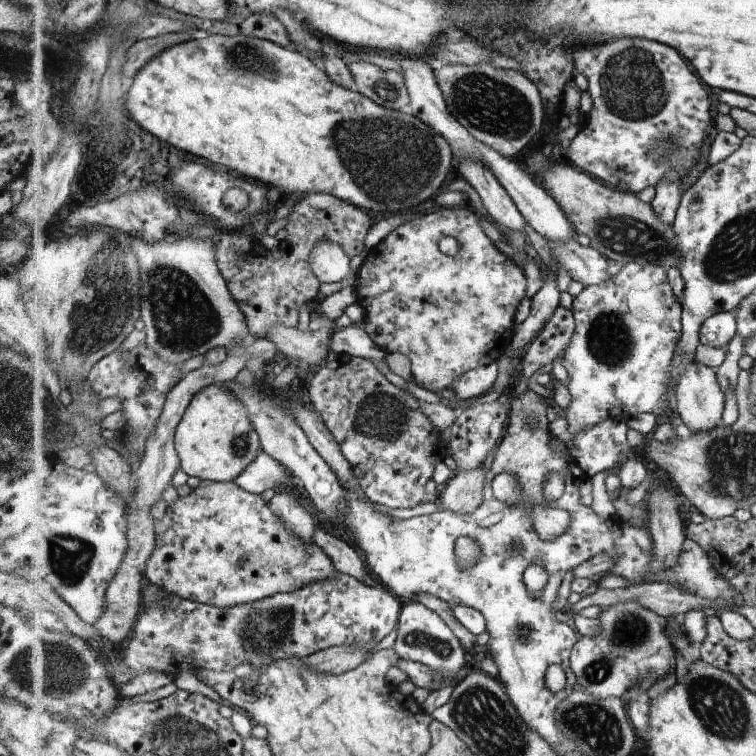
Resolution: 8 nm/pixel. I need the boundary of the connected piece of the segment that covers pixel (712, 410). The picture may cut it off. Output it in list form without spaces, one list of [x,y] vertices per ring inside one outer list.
[[[694,361],[688,365],[686,373],[680,376],[676,389],[675,412],[683,419],[685,432],[694,435],[715,430],[721,426],[721,418],[723,418],[723,410],[725,410],[725,398],[716,370]]]

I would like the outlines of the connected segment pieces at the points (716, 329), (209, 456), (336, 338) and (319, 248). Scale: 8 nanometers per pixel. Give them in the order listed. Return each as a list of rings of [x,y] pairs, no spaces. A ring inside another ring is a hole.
[[[729,311],[713,315],[701,329],[699,340],[703,345],[723,348],[727,346],[732,338],[738,333],[738,322],[736,315]]]
[[[215,383],[192,398],[176,428],[175,442],[182,470],[210,481],[234,481],[263,450],[249,409],[229,387]]]
[[[360,325],[339,328],[332,334],[331,348],[338,355],[353,355],[372,360],[376,365],[386,362],[388,351],[382,349]]]
[[[323,239],[314,246],[312,252],[310,267],[320,282],[335,284],[351,276],[351,258],[339,244]]]

